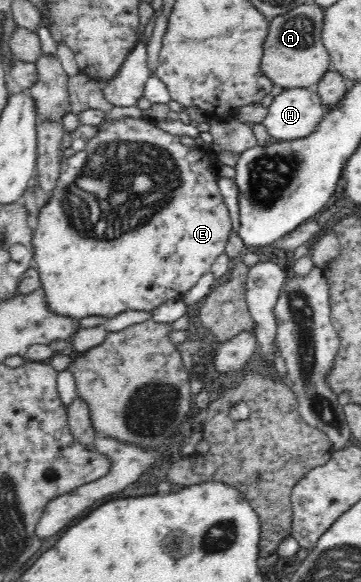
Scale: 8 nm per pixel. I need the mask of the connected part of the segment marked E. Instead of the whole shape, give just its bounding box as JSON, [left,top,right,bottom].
[30,116,231,320]

